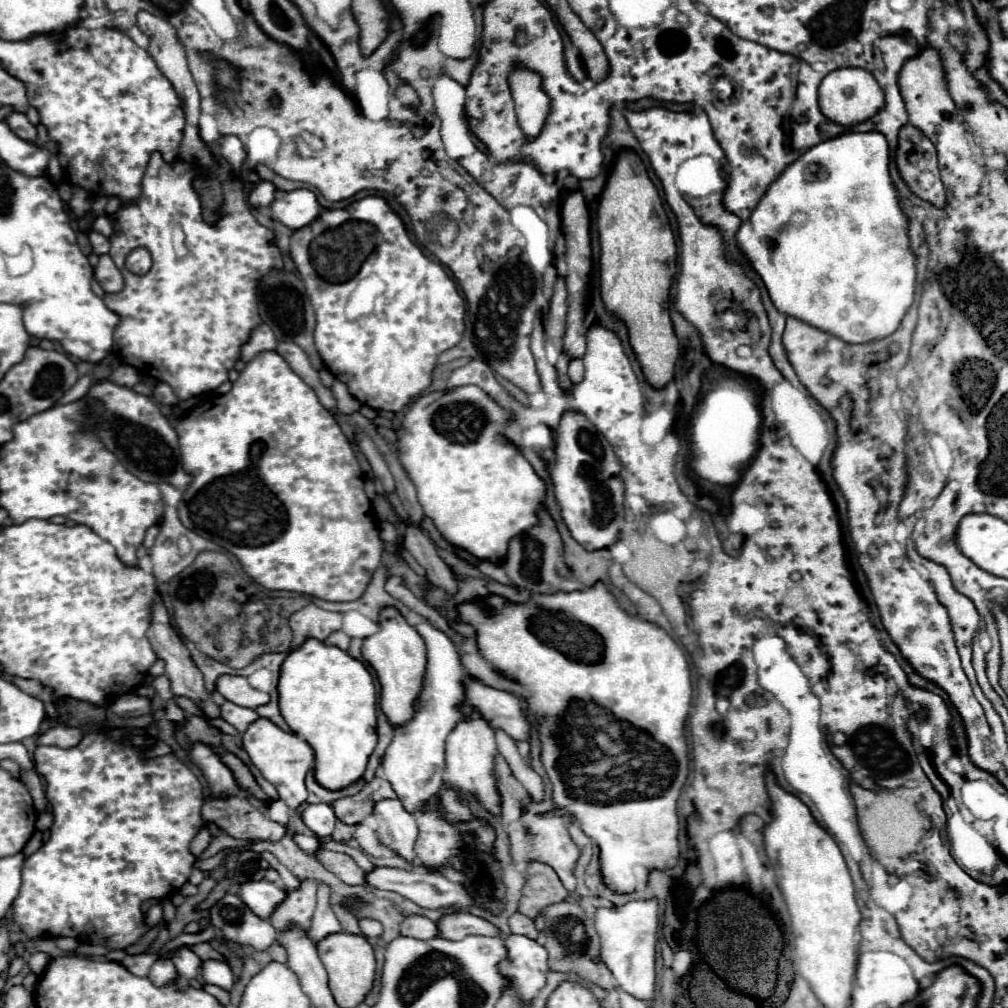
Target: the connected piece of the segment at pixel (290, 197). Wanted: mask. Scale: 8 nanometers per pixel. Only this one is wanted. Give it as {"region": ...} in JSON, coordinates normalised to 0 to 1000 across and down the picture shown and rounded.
{"region":[[[304,187],[290,190],[274,190],[274,196],[266,206],[272,218],[280,220],[290,228],[308,222],[317,212],[313,192]]]}

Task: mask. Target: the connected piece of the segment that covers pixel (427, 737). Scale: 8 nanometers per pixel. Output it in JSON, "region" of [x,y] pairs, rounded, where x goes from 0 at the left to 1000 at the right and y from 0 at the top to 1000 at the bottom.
{"region":[[[417,619],[413,621],[413,625],[421,633],[425,645],[421,685],[413,696],[411,712],[403,720],[391,724],[389,738],[385,740],[379,756],[383,764],[383,774],[389,778],[389,784],[393,786],[401,804],[407,808],[419,804],[419,800],[427,792],[431,792],[440,780],[442,766],[440,736],[458,712],[452,700],[460,694],[460,673],[462,673],[450,637],[438,625],[427,619]]]}

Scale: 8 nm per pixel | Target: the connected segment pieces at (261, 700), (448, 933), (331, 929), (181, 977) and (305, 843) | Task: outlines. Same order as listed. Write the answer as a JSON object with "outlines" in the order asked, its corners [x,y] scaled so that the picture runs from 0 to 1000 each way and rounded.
{"outlines":[[[[218,671],[214,675],[214,687],[218,687],[224,694],[244,702],[256,702],[268,694],[266,688],[252,685],[242,671]]],[[[448,905],[448,907],[440,907],[435,915],[435,929],[440,933],[458,933],[464,927],[480,927],[480,929],[494,929],[494,923],[478,913],[472,911],[468,907],[462,905]]],[[[323,877],[315,879],[315,899],[313,899],[313,907],[310,913],[310,921],[306,923],[306,929],[310,935],[315,935],[319,931],[323,931],[325,927],[337,925],[337,915],[331,909],[329,901],[325,899],[325,891],[327,891],[327,881]]],[[[181,940],[175,944],[175,948],[171,950],[175,962],[177,962],[177,970],[173,972],[177,982],[187,982],[188,980],[188,972],[196,970],[196,960],[200,956],[200,952],[188,944],[187,940]]],[[[292,827],[292,835],[306,847],[310,847],[315,839],[315,831],[313,829],[302,829],[302,827]]]]}

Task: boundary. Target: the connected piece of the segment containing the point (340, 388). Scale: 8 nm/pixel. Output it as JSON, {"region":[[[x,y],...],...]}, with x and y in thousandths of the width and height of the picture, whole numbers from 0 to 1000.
{"region":[[[331,377],[331,381],[329,381],[327,387],[329,387],[329,393],[333,395],[333,407],[335,407],[337,411],[347,413],[347,411],[351,411],[351,409],[357,407],[359,401],[357,401],[357,399],[343,387],[343,381]]]}

